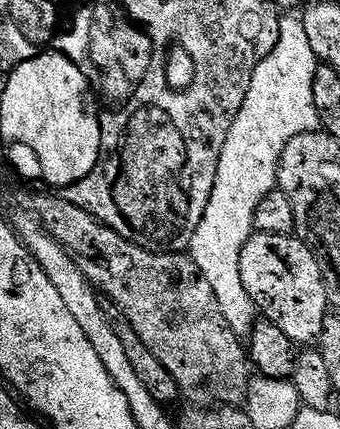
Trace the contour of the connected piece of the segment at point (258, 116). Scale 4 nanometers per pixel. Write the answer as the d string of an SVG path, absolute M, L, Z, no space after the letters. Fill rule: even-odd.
M295 16L276 21L275 35L276 48L255 67L246 98L227 130L225 144L219 153L213 192L187 249L192 265L201 272L206 284L215 288L222 319L232 325L241 323L245 332L252 329L251 320L257 316L257 304L241 282L240 252L254 233L258 207L276 189L280 162L290 144L298 135L311 133L321 126L313 92L319 63L312 54L302 19ZM271 75L274 88L267 88L267 76Z

